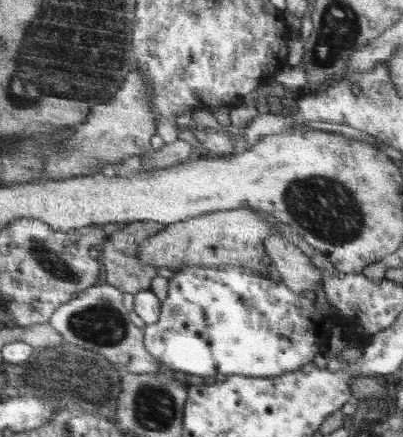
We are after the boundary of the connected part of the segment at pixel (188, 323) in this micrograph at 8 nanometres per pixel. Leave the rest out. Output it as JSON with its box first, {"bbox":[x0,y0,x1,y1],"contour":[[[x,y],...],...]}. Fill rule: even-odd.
{"bbox":[144,265,323,377],"contour":[[[238,265],[228,266],[195,266],[175,270],[175,275],[169,279],[168,295],[162,302],[160,307],[160,316],[155,323],[146,324],[144,331],[144,346],[155,359],[164,363],[167,367],[174,371],[182,371],[193,375],[246,375],[251,377],[269,377],[283,375],[289,371],[299,370],[301,366],[307,363],[317,363],[317,355],[321,355],[321,339],[317,339],[317,331],[315,323],[318,319],[323,319],[321,314],[314,310],[315,301],[305,298],[304,295],[298,294],[292,290],[288,284],[275,281],[269,281],[269,277],[263,279],[259,274],[255,275],[253,270]]]}

